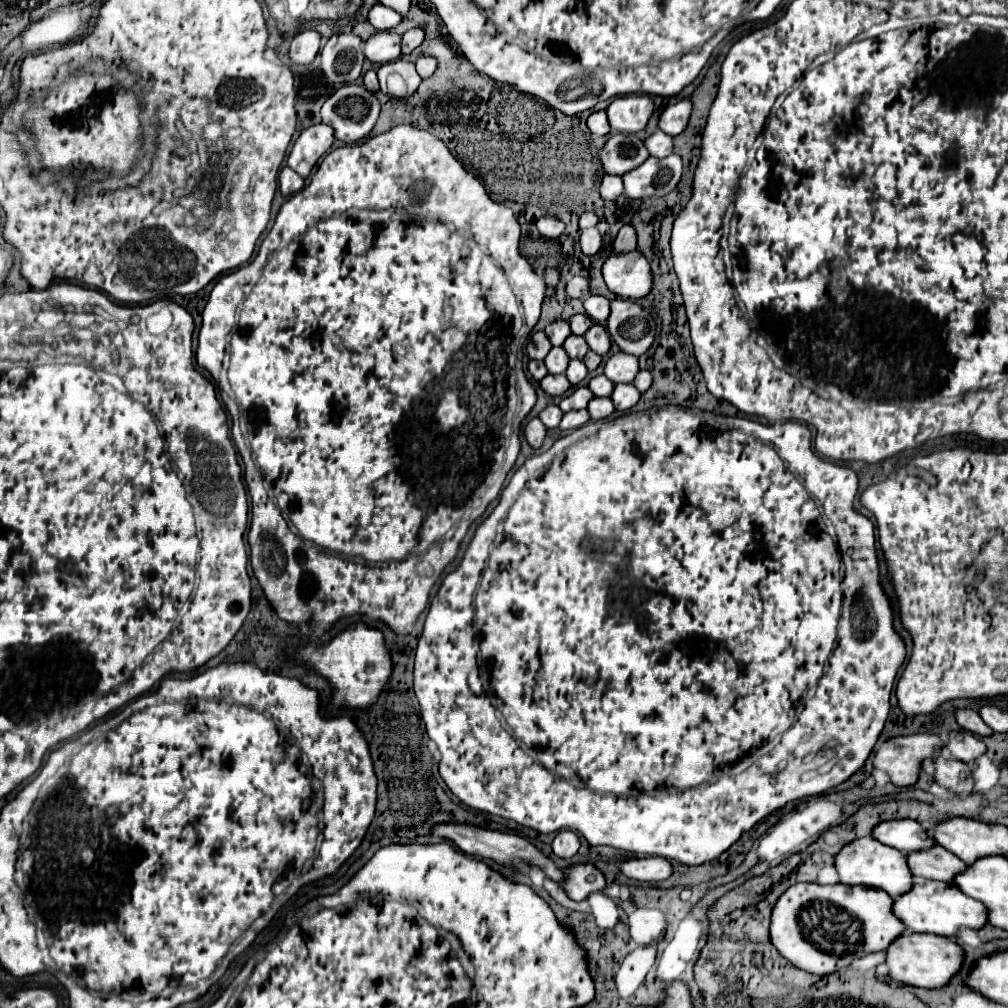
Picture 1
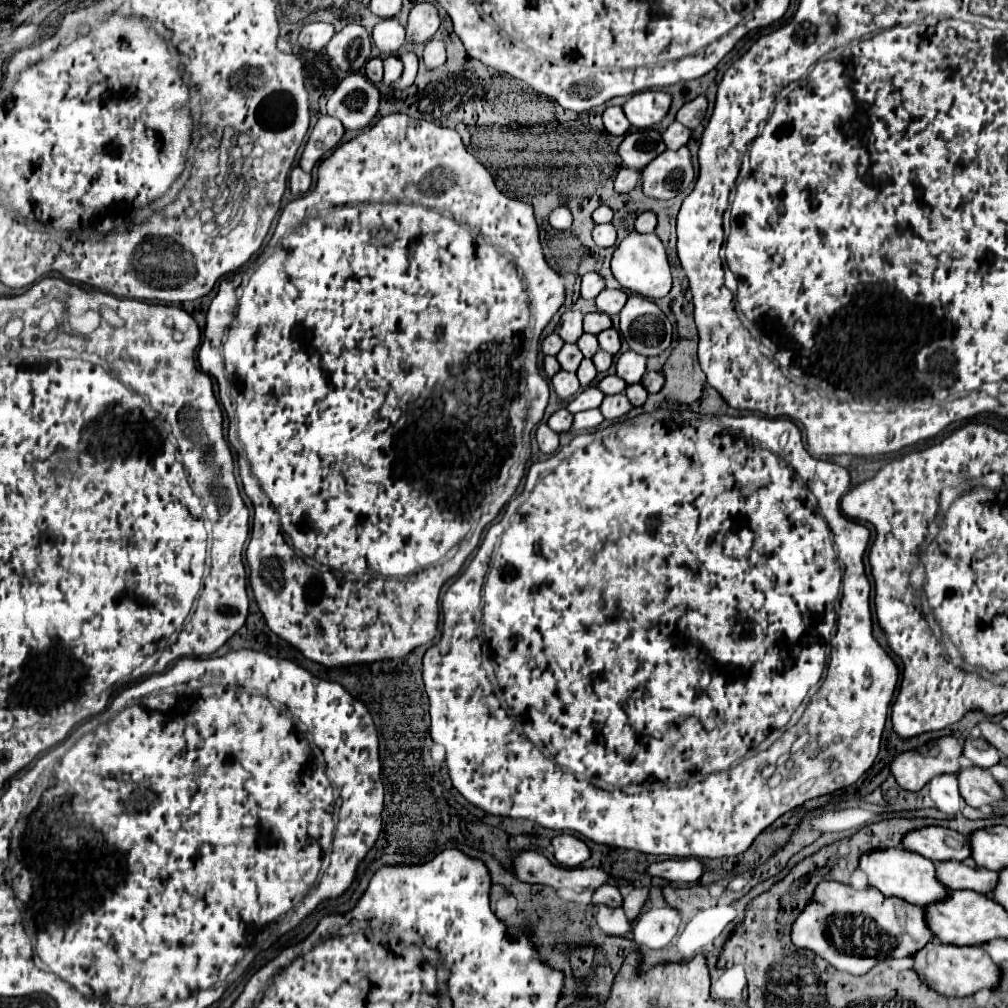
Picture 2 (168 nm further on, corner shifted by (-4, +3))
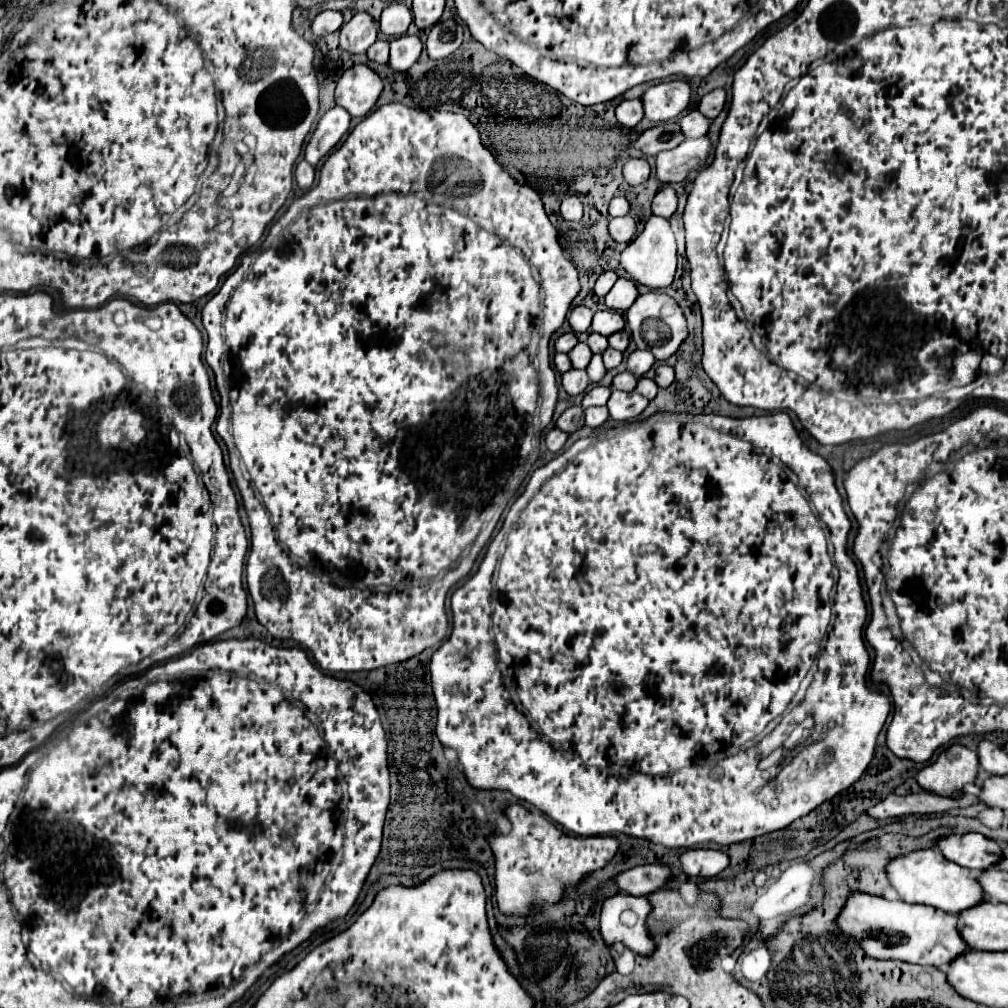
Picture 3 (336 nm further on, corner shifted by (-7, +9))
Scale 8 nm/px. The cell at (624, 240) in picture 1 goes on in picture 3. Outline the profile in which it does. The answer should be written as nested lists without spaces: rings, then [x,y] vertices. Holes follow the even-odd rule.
[[[663,187],[655,195],[655,199],[651,203],[653,215],[659,215],[659,217],[669,219],[675,213],[675,209],[677,209],[677,193],[675,193],[675,189],[673,187]]]

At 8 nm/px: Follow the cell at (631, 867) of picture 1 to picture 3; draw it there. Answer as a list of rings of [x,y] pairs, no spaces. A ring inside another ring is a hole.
[[[689,849],[681,855],[681,869],[689,877],[715,877],[729,865],[729,857],[713,849]]]

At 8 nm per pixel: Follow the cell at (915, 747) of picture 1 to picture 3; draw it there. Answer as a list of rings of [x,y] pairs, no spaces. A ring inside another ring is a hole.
[[[955,743],[947,747],[947,751],[941,751],[935,763],[919,769],[915,779],[923,789],[949,797],[959,795],[965,783],[973,783],[977,771],[977,753],[961,743]]]

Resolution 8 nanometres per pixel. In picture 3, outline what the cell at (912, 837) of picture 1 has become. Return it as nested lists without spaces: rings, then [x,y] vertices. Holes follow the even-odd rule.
[[[981,833],[943,835],[935,841],[935,847],[943,853],[945,859],[975,871],[989,869],[1001,859],[1001,847]]]

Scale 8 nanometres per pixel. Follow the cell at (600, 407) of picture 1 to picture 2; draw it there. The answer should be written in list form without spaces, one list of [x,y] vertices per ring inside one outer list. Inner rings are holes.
[[[624,393],[608,395],[600,405],[600,411],[602,411],[604,419],[608,419],[608,421],[616,421],[616,419],[624,417],[626,413],[630,413],[632,409],[634,409],[634,405],[628,401],[628,397]]]

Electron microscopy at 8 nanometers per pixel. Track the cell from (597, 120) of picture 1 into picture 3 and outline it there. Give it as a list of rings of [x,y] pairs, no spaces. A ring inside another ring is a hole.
[[[639,99],[621,101],[615,109],[615,117],[623,127],[635,127],[643,119],[643,107]]]

